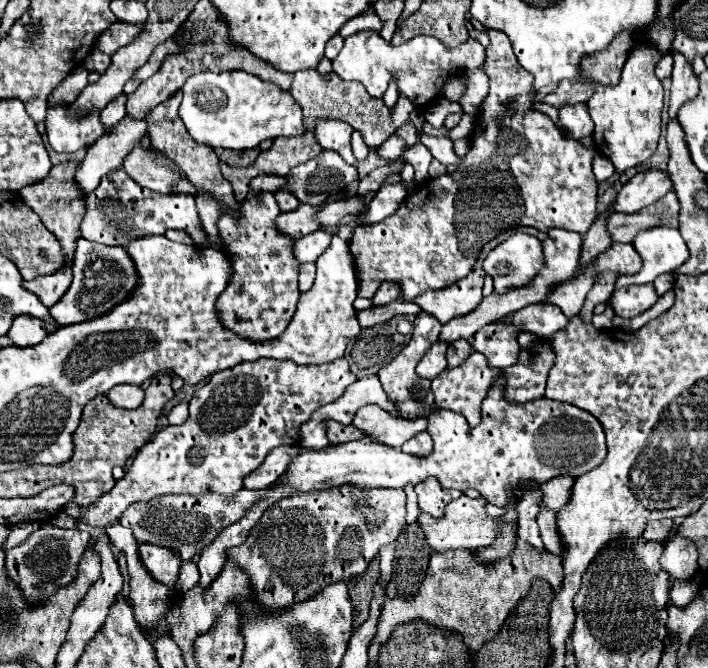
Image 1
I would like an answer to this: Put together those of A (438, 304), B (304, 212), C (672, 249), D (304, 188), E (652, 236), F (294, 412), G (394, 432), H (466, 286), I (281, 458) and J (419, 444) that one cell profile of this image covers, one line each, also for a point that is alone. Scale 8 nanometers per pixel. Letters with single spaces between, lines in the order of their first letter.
A H
B
C E
D
F
G
I
J

